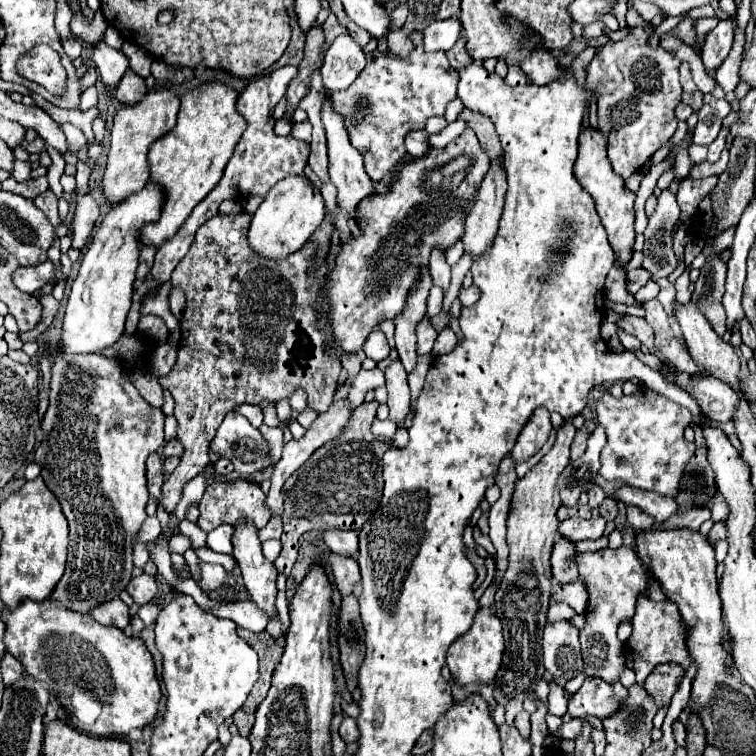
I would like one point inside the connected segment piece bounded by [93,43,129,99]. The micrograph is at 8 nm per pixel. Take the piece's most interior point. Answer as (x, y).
(111, 64)

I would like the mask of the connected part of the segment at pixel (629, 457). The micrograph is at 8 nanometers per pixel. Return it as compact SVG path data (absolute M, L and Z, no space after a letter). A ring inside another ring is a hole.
M639 387L639 393L631 397L623 395L621 399L605 393L597 403L597 409L599 407L599 423L607 431L607 445L603 449L599 475L607 481L623 481L625 485L637 489L655 491L665 497L677 497L683 491L685 465L695 455L695 443L689 443L683 437L683 429L691 421L691 411L667 401L647 387Z

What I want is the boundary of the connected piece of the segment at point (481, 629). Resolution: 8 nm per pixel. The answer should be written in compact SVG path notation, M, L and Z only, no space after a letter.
M481 607L475 615L475 621L473 621L473 627L463 635L459 637L451 649L447 651L447 665L451 669L451 675L453 675L453 681L461 687L465 685L473 685L473 683L483 683L483 685L489 685L499 667L501 667L501 659L503 659L503 633L501 633L501 621L491 613L489 607Z

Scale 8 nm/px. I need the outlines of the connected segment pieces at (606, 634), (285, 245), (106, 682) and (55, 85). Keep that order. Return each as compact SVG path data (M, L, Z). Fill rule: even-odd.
M629 547L619 549L599 549L595 553L579 553L579 579L587 583L589 593L589 607L585 613L585 627L579 631L581 651L585 661L585 675L587 677L601 677L607 683L619 681L621 673L625 671L625 657L623 657L623 643L617 637L617 627L621 621L631 619L635 613L635 601L639 593L645 593L649 571L643 567L637 553Z
M285 177L279 181L263 199L255 211L249 227L249 247L253 253L267 259L285 259L291 253L299 251L311 233L321 225L325 217L325 205L317 187L309 183L307 177Z
M27 599L17 609L5 607L5 647L19 657L29 675L53 691L77 729L99 737L145 729L155 721L161 701L155 661L139 637L127 637L121 631L131 623L129 607L121 599L99 605L91 615L63 609L51 599L41 603Z
M37 45L31 53L23 55L19 61L19 73L25 79L43 85L53 95L61 95L65 89L65 69L59 55L47 45Z

